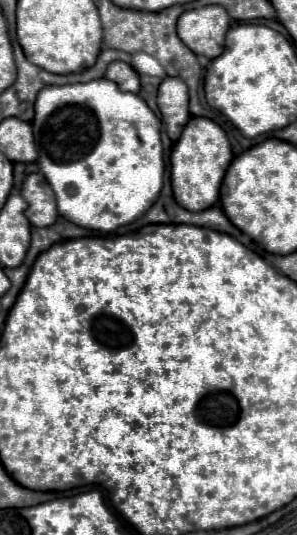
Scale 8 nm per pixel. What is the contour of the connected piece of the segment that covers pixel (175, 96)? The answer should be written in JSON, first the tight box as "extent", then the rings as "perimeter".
{"extent":[157,77,189,141],"perimeter":[[[165,77],[159,85],[157,105],[161,111],[161,117],[167,125],[167,135],[171,141],[177,141],[181,137],[181,131],[185,123],[189,121],[189,91],[183,79],[179,77]]]}

